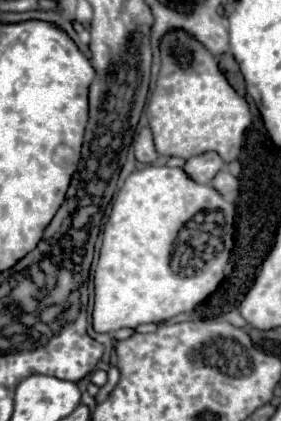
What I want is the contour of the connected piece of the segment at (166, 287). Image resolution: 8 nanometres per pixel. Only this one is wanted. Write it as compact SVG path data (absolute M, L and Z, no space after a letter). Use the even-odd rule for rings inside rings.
M147 166L135 170L121 186L113 200L111 216L103 230L103 246L99 252L99 262L95 270L95 310L93 328L95 332L117 332L121 328L135 328L145 322L165 322L181 312L193 310L203 302L223 280L223 268L229 260L233 248L233 204L223 196L215 194L211 186L203 186L187 178L181 168L169 166ZM197 212L211 212L211 230L205 232L193 216Z

